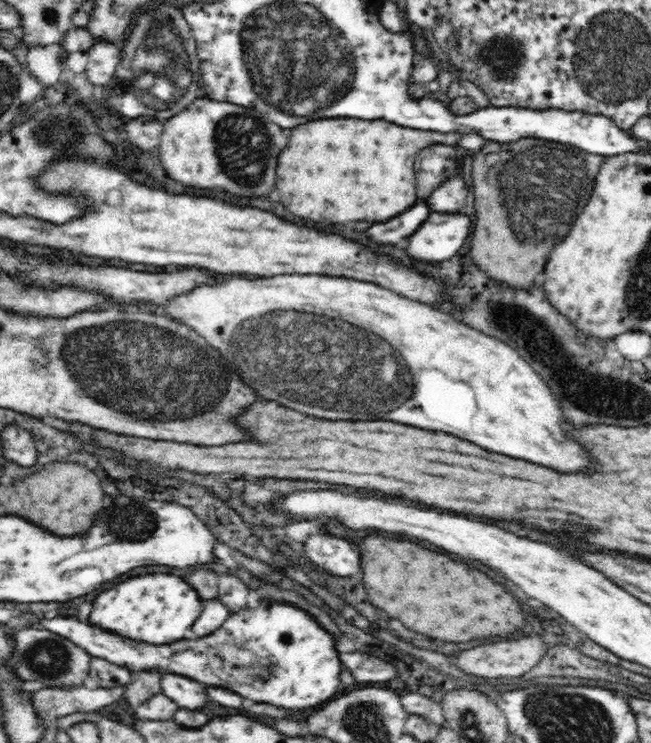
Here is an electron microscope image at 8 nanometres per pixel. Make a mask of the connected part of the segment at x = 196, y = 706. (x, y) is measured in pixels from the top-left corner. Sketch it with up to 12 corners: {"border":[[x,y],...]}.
{"border":[[162,676],[162,692],[180,708],[208,704],[202,684],[182,676]]}

